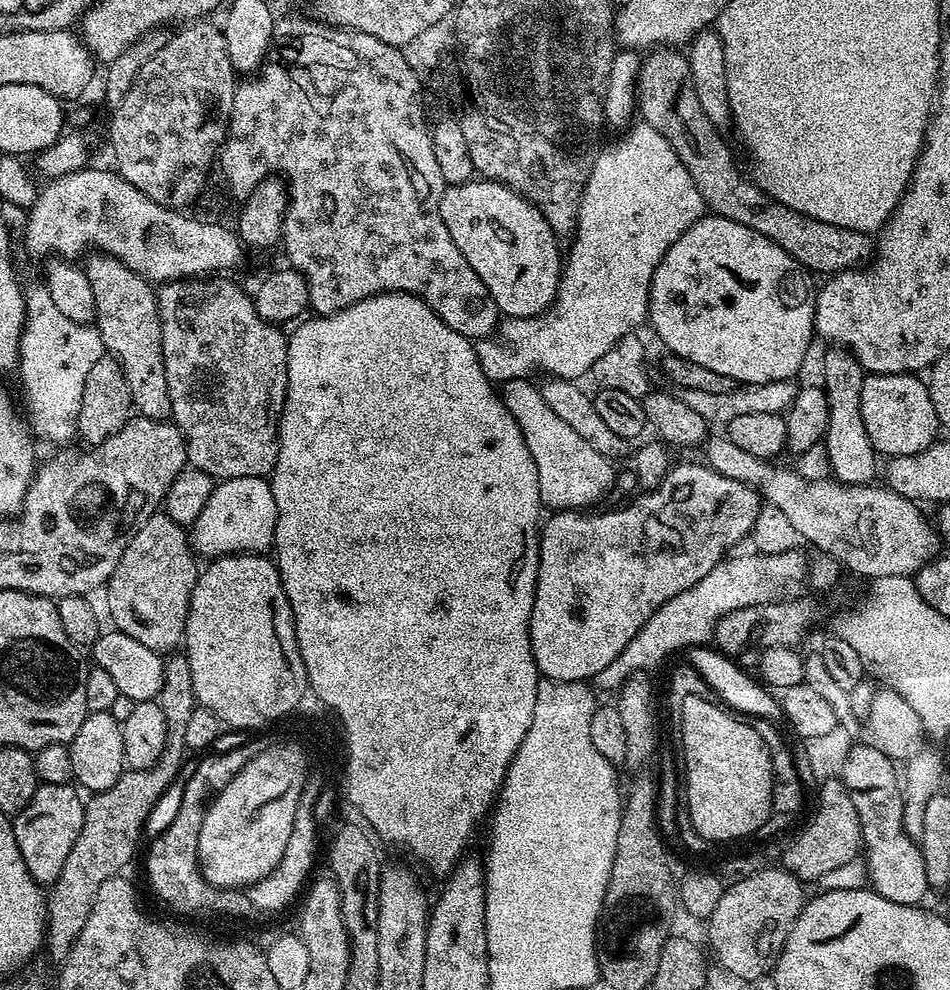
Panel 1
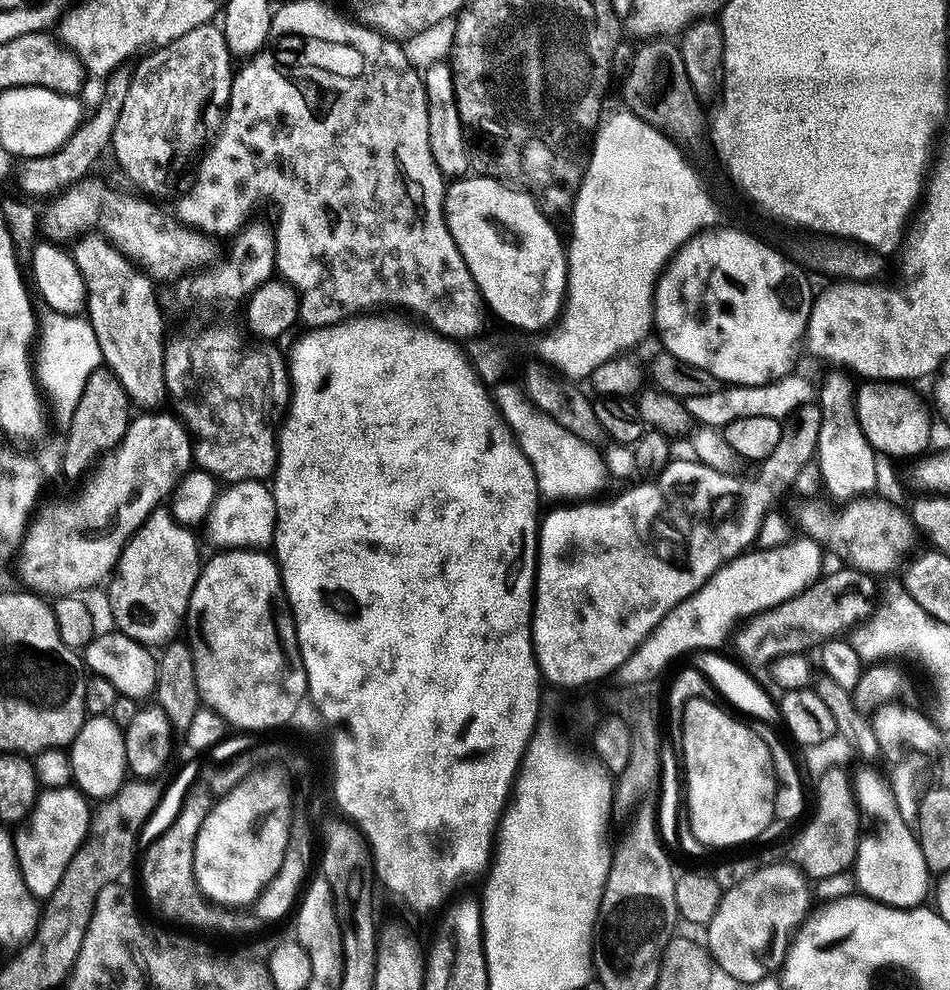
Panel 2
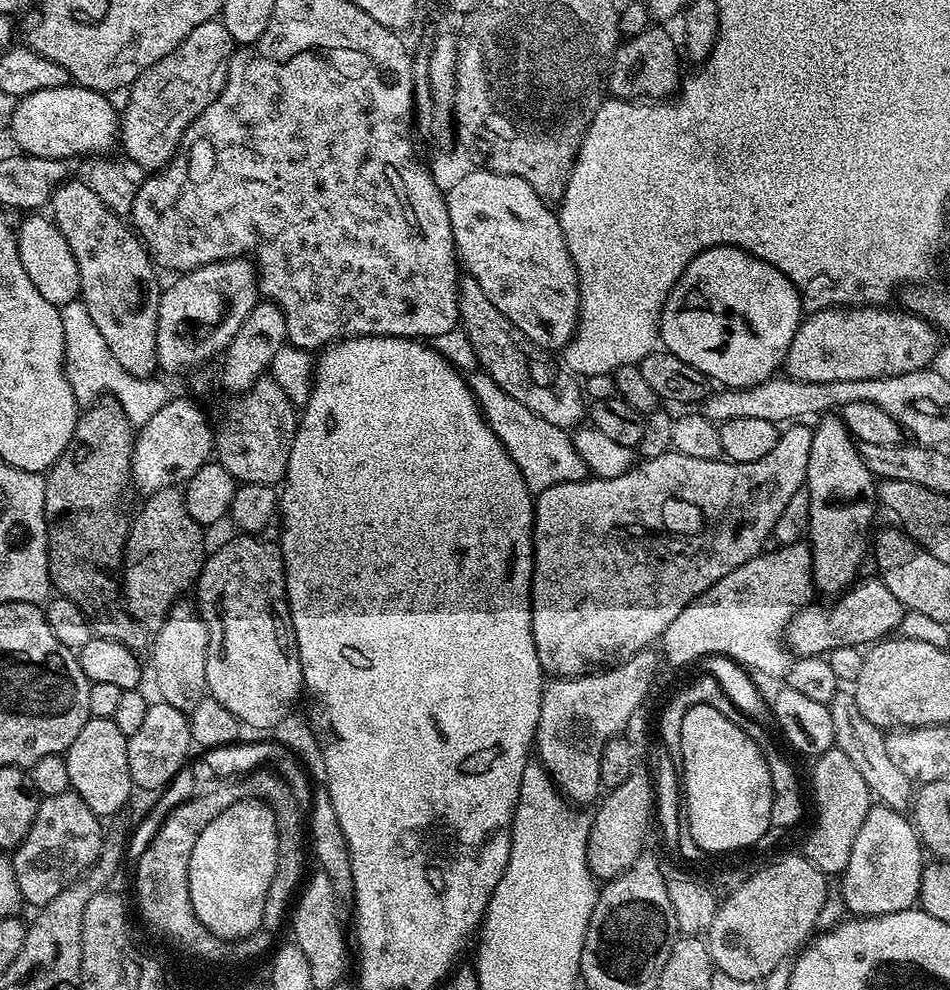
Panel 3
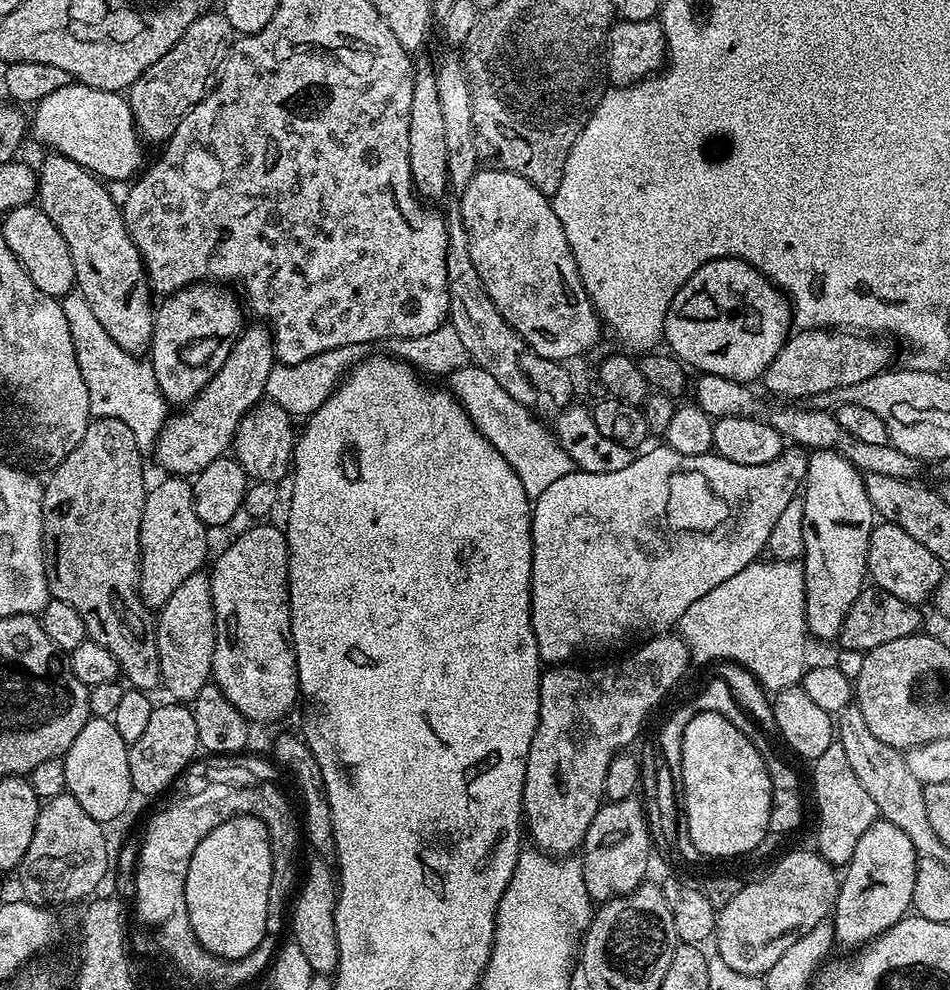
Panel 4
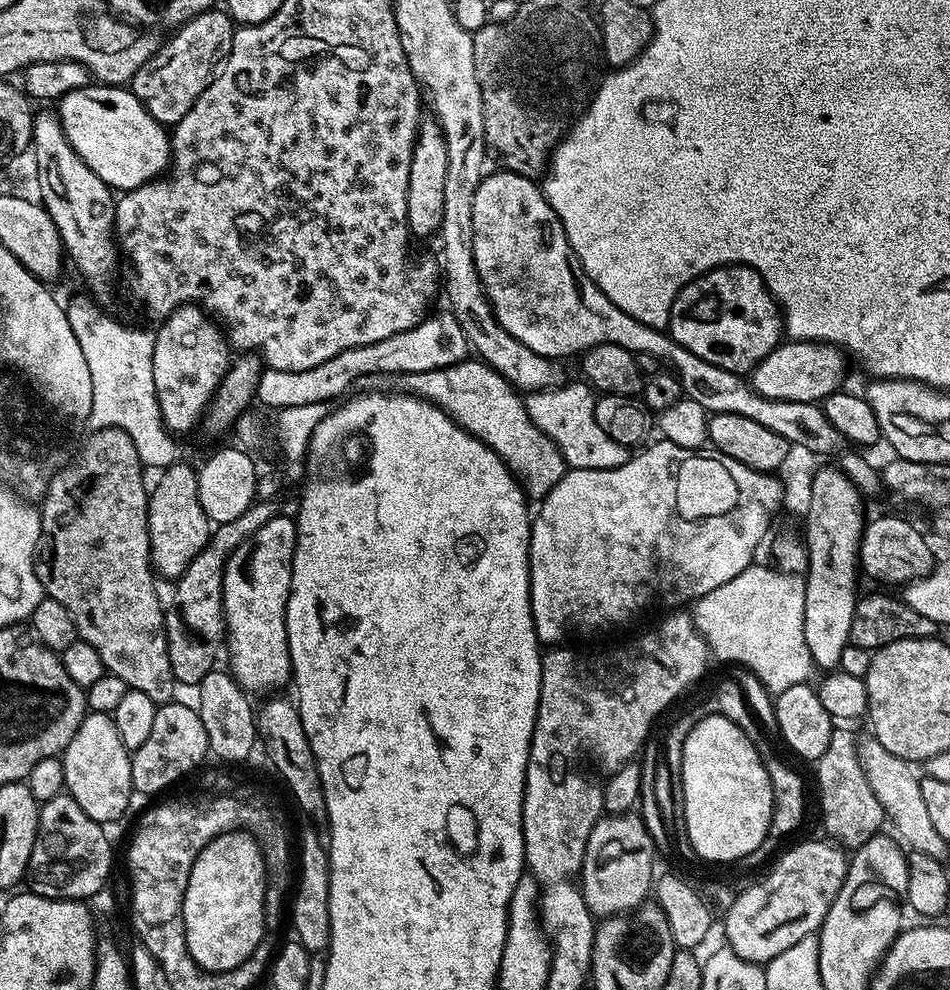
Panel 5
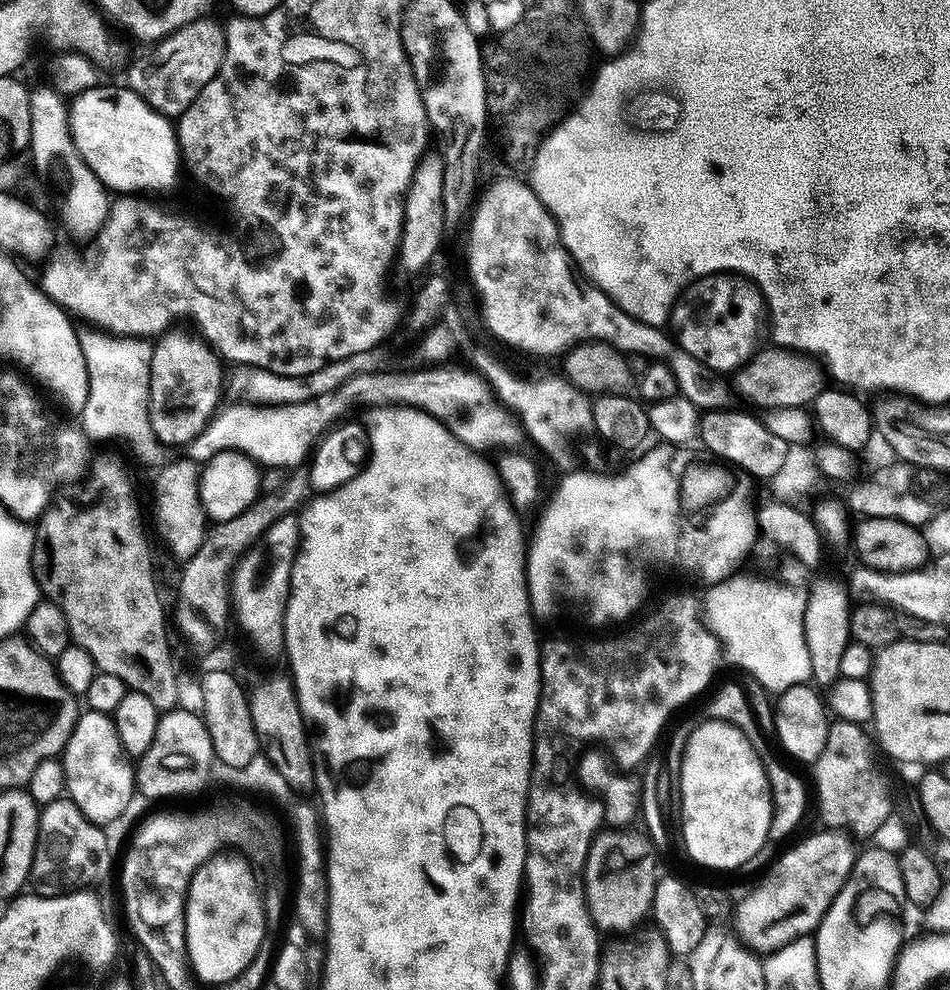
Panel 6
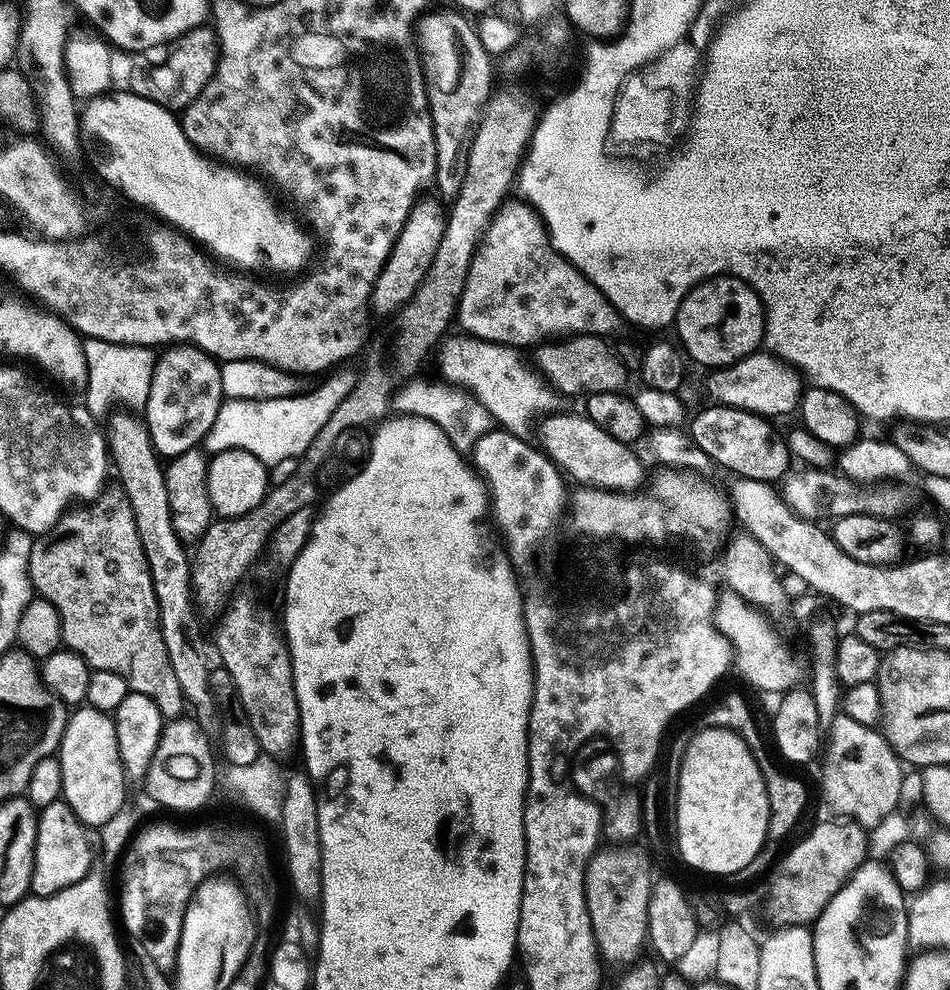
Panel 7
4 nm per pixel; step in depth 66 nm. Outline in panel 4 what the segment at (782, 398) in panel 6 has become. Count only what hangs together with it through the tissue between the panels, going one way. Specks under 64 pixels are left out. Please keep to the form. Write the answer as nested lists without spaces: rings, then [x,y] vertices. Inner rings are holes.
[[[805,328],[789,335],[774,362],[765,370],[762,384],[776,396],[788,396],[784,398],[800,402],[803,396],[815,398],[835,388],[854,386],[854,382],[866,382],[866,378],[874,378],[874,374],[889,367],[892,352],[880,340],[883,339],[851,330]]]

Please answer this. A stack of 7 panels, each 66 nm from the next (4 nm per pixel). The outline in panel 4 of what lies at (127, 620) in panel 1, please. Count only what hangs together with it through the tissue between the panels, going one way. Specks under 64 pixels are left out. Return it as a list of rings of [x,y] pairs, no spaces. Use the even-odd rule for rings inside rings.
[[[171,474],[163,477],[156,485],[147,489],[142,506],[142,530],[140,531],[140,597],[150,610],[158,610],[190,578],[190,574],[201,571],[205,567],[208,556],[209,529],[194,514],[194,494],[192,485],[185,477]]]

